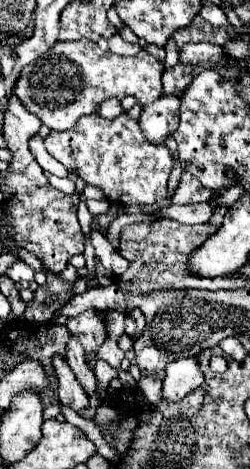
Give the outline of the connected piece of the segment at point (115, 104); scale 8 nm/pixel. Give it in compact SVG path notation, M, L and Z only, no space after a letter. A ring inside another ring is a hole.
M117 98L105 100L105 104L97 108L97 114L103 116L103 118L115 118L115 116L119 116L121 112L123 112L123 108L121 108L121 102L119 102Z

